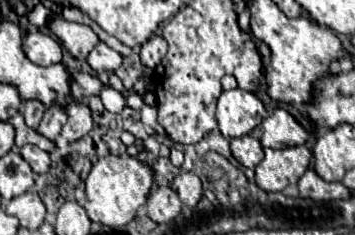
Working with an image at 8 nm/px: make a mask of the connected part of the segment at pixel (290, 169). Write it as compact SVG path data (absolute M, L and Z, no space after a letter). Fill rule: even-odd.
M305 145L299 147L285 147L285 149L265 149L263 161L255 167L257 185L267 192L282 192L287 185L299 181L299 177L307 171L311 161L311 151Z

